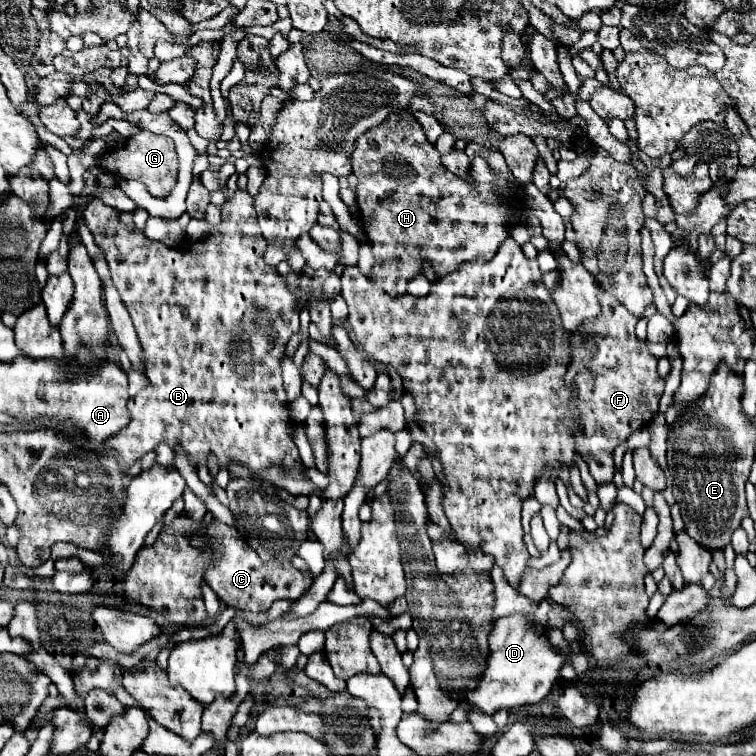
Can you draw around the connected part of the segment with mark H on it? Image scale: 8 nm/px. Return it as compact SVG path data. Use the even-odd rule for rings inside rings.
M393 112L385 124L365 132L355 142L351 160L353 172L359 181L356 198L361 226L373 244L375 254L375 266L369 272L369 278L375 278L381 288L393 296L403 292L413 276L421 274L425 262L429 262L439 276L445 276L455 272L463 262L477 260L477 256L491 258L501 242L509 238L509 210L513 208L513 196L503 192L497 194L497 172L487 164L485 158L477 156L469 166L469 180L452 174L443 166L435 146L427 142L425 134L421 132L421 124L413 120L411 112Z

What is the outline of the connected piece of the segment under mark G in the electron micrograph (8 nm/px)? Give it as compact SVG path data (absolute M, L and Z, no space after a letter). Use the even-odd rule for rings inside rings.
M141 130L139 134L127 138L127 142L121 150L105 152L97 162L103 170L107 170L119 178L135 178L135 180L143 182L147 186L147 190L151 192L151 196L157 196L157 198L169 196L171 188L177 182L177 152L175 152L173 140L167 136L153 134L149 130Z

